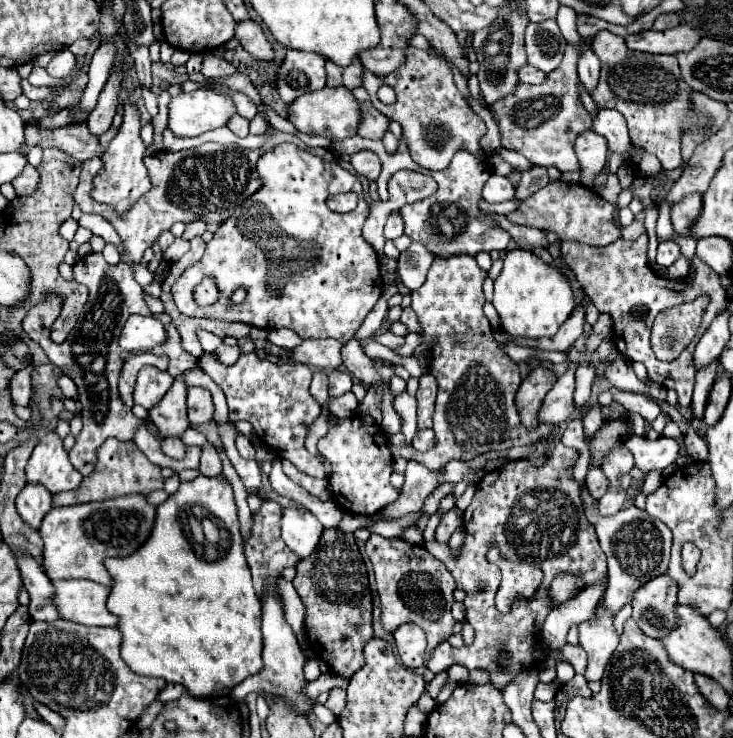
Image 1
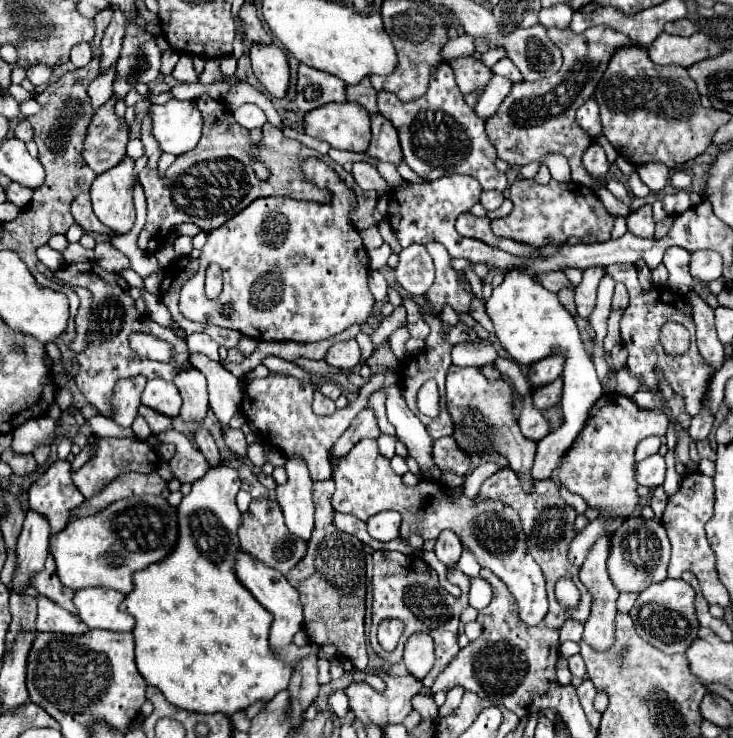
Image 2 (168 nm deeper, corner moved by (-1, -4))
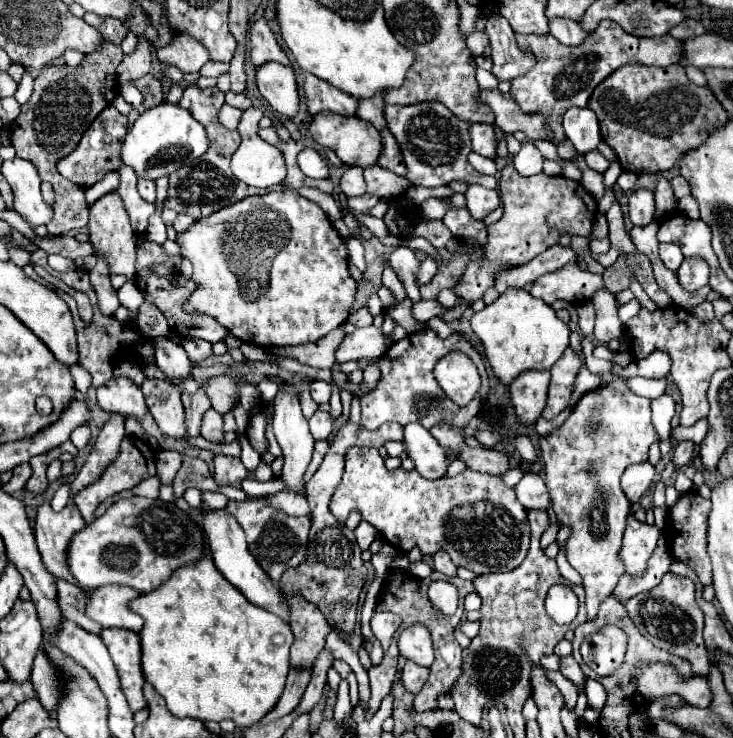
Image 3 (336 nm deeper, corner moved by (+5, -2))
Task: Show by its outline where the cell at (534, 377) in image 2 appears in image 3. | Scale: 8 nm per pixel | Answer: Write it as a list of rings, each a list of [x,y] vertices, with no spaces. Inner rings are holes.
[[[524,371],[508,387],[514,409],[522,423],[536,423],[546,403],[550,371]]]

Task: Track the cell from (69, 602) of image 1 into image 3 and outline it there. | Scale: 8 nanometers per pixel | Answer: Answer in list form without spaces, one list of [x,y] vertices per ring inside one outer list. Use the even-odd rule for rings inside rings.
[[[102,585],[86,593],[84,613],[102,627],[120,627],[138,633],[144,621],[128,609],[128,603],[138,595],[138,591],[124,585]]]

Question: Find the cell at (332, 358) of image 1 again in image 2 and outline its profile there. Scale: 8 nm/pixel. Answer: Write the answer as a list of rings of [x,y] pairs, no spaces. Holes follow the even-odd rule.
[[[350,339],[350,341],[344,341],[344,343],[336,343],[328,355],[326,355],[326,361],[336,367],[336,369],[342,369],[342,371],[350,371],[354,369],[358,363],[362,363],[362,351],[356,343],[356,339]]]

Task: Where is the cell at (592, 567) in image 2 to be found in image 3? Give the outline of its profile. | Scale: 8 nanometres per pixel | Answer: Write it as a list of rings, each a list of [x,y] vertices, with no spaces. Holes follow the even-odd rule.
[[[624,377],[586,393],[564,425],[540,441],[552,509],[560,525],[572,527],[566,557],[582,575],[588,621],[596,619],[600,603],[612,595],[624,573],[618,551],[626,519],[632,513],[632,501],[624,495],[620,477],[628,465],[648,459],[648,447],[654,441],[658,439],[650,421],[650,399],[634,395]]]

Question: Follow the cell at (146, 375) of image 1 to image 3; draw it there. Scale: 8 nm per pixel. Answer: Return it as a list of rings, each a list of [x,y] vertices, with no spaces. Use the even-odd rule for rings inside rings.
[[[144,379],[140,391],[144,393],[146,405],[162,433],[170,437],[184,437],[184,407],[176,387],[162,379]]]

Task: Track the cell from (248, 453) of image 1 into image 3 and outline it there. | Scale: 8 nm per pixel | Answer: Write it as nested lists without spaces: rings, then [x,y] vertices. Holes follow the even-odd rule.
[[[210,409],[204,413],[204,423],[202,423],[202,437],[212,443],[222,443],[224,441],[224,419],[218,411]]]

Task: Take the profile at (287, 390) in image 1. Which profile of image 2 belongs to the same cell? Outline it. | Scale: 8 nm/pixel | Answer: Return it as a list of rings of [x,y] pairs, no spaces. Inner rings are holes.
[[[388,371],[374,375],[374,377],[370,379],[370,383],[364,385],[364,387],[360,389],[360,395],[356,397],[354,403],[350,403],[348,407],[336,411],[336,413],[330,415],[330,417],[318,417],[318,415],[312,413],[312,395],[314,395],[314,385],[308,385],[308,383],[296,379],[296,377],[286,377],[286,375],[270,375],[270,377],[266,377],[266,379],[252,379],[252,381],[246,381],[246,385],[244,385],[242,415],[252,423],[252,427],[258,431],[258,435],[264,437],[264,439],[262,439],[264,443],[268,443],[268,445],[272,445],[272,447],[284,451],[286,455],[302,455],[302,457],[306,459],[306,463],[308,463],[310,477],[312,477],[314,481],[330,479],[330,475],[332,475],[332,467],[330,467],[330,459],[328,459],[328,455],[330,455],[332,445],[334,445],[334,443],[340,439],[340,435],[348,429],[350,421],[358,415],[358,411],[362,411],[362,409],[366,407],[370,393],[374,393],[374,391],[378,391],[378,389],[382,387],[382,381],[384,381],[384,375],[386,375],[386,373],[388,373]]]

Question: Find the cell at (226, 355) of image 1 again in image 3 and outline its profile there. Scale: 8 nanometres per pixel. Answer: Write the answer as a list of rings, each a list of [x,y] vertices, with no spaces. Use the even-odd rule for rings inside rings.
[[[112,377],[106,385],[96,389],[96,399],[98,407],[112,413],[122,413],[122,415],[134,415],[142,419],[148,413],[148,407],[144,403],[142,391],[124,377]]]

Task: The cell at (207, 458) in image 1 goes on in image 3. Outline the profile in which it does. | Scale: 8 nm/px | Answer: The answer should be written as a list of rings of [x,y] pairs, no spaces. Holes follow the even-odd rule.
[[[198,389],[194,395],[182,393],[182,403],[186,409],[186,435],[198,437],[202,427],[202,415],[210,409],[210,399],[204,395],[202,389]]]

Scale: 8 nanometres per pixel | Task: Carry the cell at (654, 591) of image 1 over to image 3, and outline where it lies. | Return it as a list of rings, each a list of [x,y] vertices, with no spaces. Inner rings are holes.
[[[666,573],[654,589],[632,597],[626,603],[626,609],[630,619],[642,633],[642,637],[646,637],[656,647],[670,651],[676,657],[688,659],[696,675],[702,675],[702,677],[708,675],[710,661],[708,661],[708,651],[702,639],[704,617],[700,607],[694,601],[694,583],[690,579],[678,577],[674,573]]]

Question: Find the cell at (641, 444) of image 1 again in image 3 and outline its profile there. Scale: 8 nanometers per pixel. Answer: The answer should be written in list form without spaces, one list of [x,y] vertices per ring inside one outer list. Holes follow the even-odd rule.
[[[650,461],[630,465],[622,475],[622,489],[628,495],[628,499],[632,499],[634,503],[640,501],[640,497],[650,489],[654,475],[656,475],[656,469]]]

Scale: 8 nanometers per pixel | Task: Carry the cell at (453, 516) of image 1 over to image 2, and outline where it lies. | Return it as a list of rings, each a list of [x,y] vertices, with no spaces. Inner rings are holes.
[[[442,531],[440,537],[436,539],[436,549],[434,549],[434,551],[436,551],[438,559],[440,559],[446,567],[450,567],[450,565],[458,563],[460,555],[462,555],[462,545],[460,545],[458,537],[454,537],[452,531]]]

